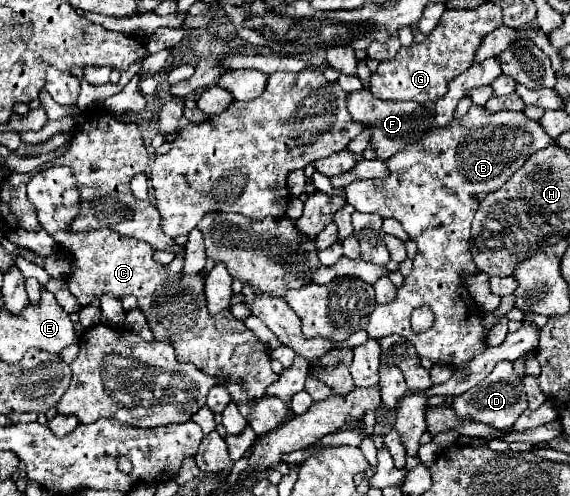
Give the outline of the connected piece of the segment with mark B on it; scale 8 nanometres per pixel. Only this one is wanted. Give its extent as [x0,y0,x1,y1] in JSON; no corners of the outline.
[345,105,553,373]

